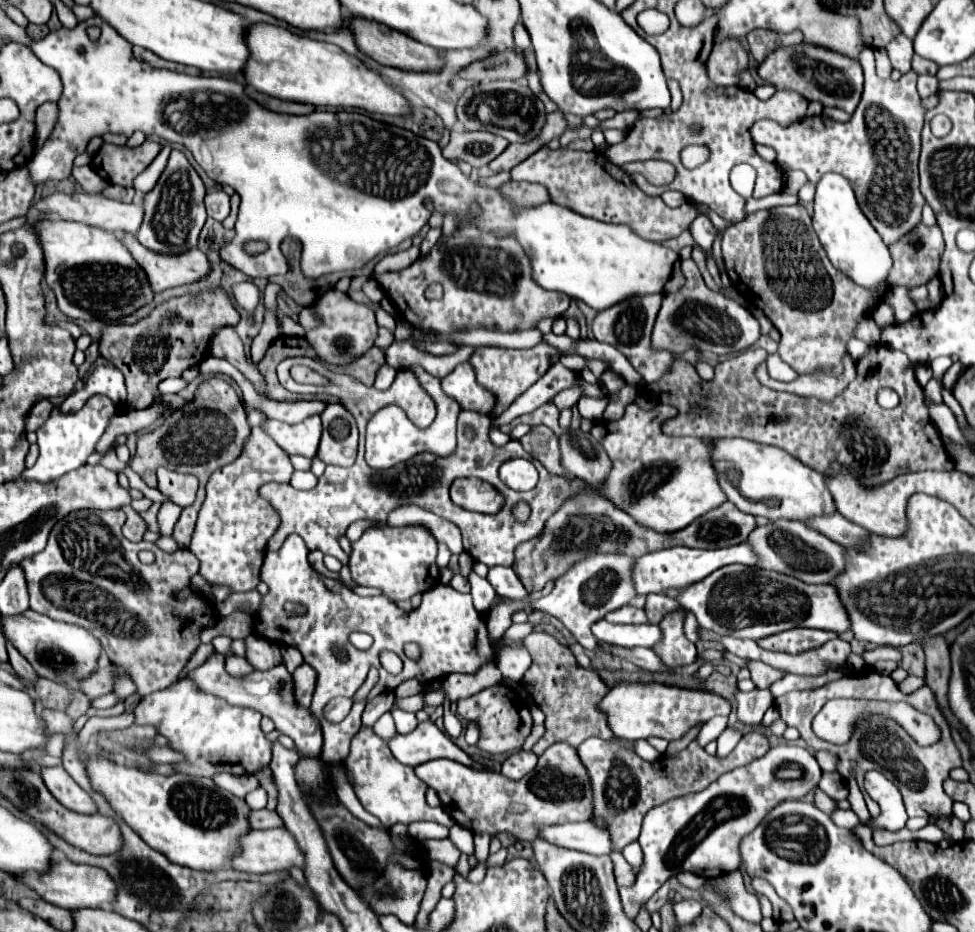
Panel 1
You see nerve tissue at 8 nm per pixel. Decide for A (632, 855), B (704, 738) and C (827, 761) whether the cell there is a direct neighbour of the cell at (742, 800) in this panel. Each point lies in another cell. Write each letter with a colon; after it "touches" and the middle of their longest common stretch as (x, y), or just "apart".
A: touches (642, 854)
B: apart
C: touches (817, 762)

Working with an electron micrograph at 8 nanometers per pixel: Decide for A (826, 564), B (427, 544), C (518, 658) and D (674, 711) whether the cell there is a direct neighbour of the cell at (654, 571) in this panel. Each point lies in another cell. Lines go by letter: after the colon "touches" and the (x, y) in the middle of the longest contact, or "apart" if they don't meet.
A: touches (753, 552)
B: apart
C: apart
D: apart

